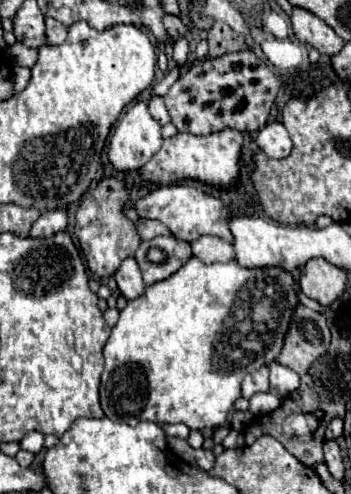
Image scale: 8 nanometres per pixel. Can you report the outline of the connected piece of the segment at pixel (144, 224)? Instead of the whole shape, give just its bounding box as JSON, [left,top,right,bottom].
[135,219,171,241]

